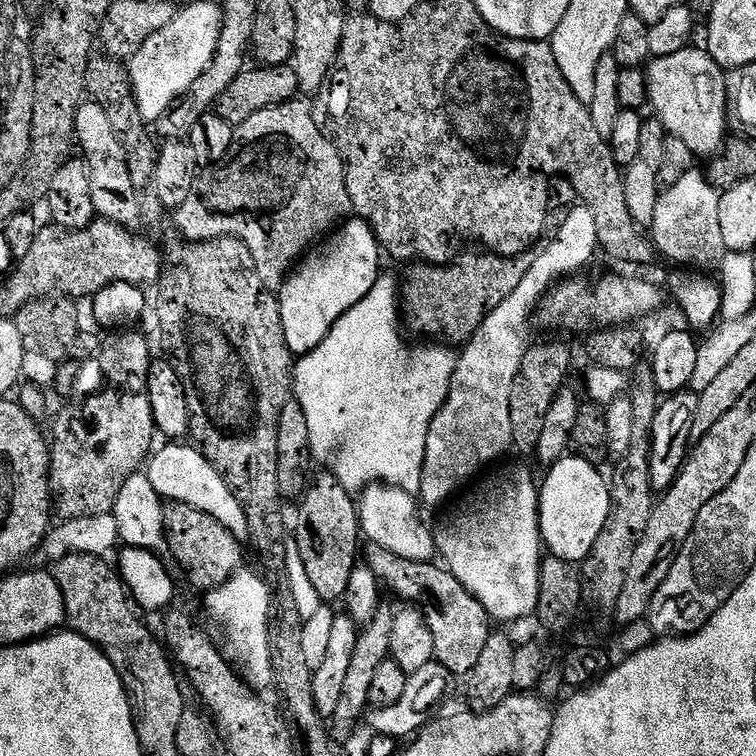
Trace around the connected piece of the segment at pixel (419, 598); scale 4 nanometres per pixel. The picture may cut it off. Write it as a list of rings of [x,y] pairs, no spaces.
[[[368,544],[368,560],[366,567],[376,575],[385,589],[388,588],[404,602],[421,609],[426,626],[430,626],[430,634],[434,634],[436,654],[434,660],[440,663],[453,677],[464,678],[477,665],[481,651],[485,649],[490,633],[490,617],[484,607],[454,578],[447,568],[436,562],[419,564],[406,558],[398,558],[398,554],[390,554],[377,544]]]

